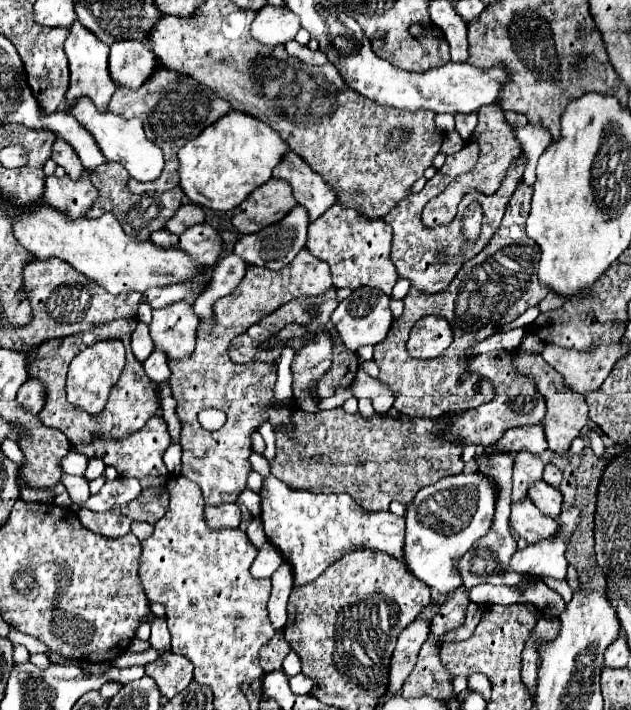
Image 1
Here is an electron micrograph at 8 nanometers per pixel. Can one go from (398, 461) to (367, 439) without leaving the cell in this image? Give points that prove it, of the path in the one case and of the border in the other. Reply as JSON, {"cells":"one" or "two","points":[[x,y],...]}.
{"cells":"one","points":[[373,449]]}

